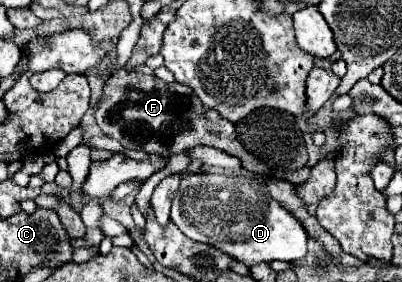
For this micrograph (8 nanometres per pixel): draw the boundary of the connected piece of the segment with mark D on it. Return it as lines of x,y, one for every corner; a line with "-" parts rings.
184,174
180,182
180,190
176,192
172,200
172,212
170,218
176,222
176,226
192,240
206,242
222,250
224,254
234,256
246,266
258,264
258,262
272,262
272,260
284,260
284,262
296,262
302,260
308,252
308,232
302,226
302,222
292,216
292,212
276,202
264,184
252,186
252,176
234,176
234,174

